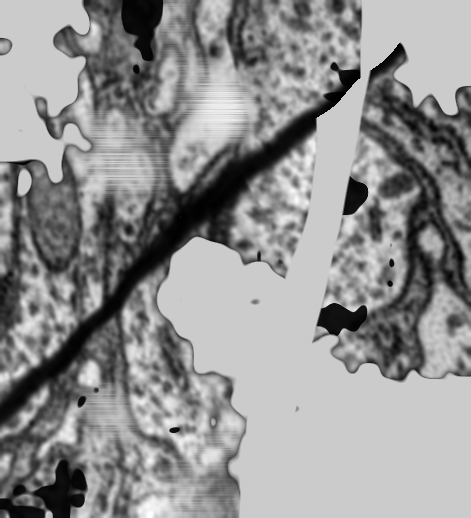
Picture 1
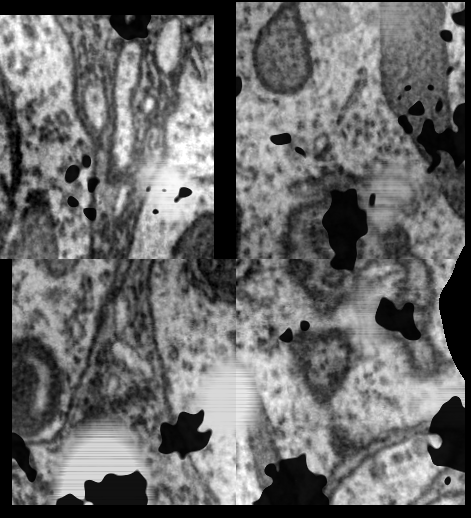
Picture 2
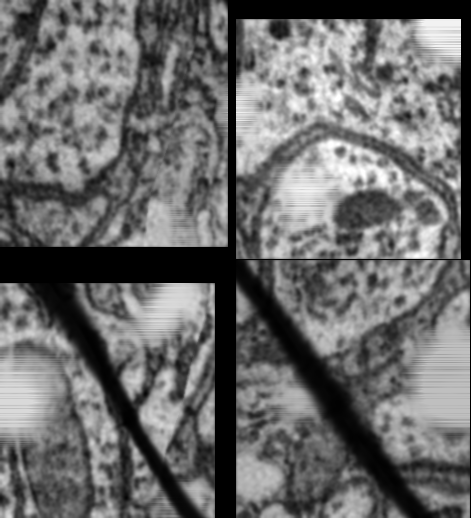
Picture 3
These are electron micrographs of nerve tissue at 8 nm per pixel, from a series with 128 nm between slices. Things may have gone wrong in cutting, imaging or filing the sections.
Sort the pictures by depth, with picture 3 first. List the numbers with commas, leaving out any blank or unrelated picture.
3, 1, 2

